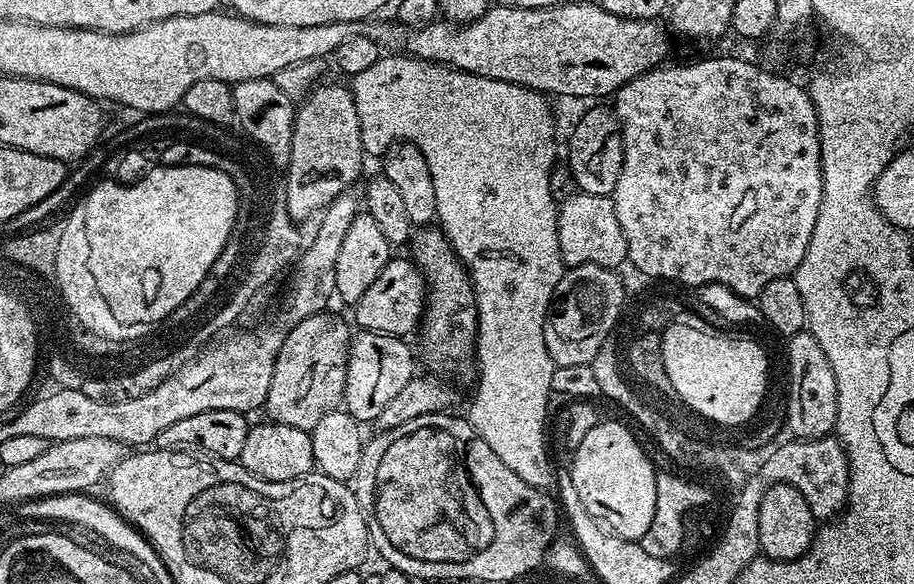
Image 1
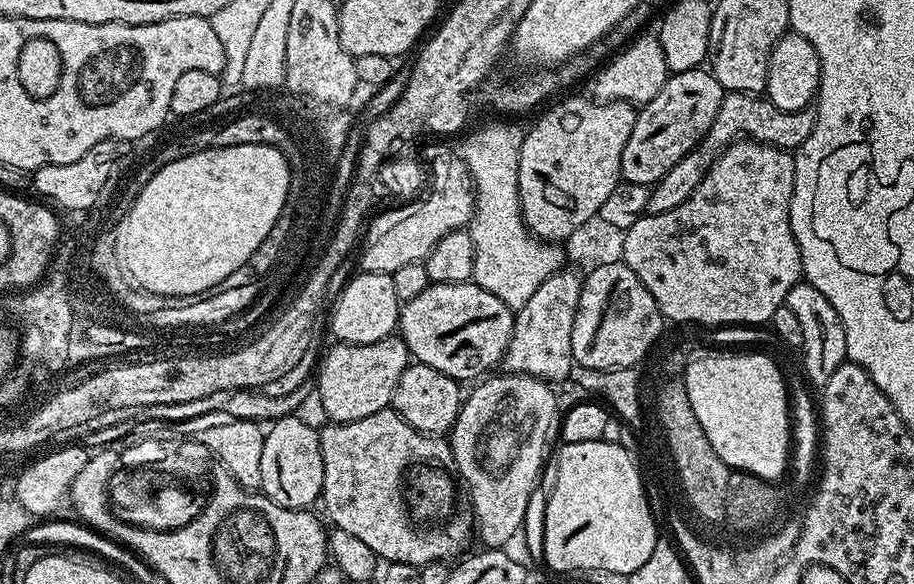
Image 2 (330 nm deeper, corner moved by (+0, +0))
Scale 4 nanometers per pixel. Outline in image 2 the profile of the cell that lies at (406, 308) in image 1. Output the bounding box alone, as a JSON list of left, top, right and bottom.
[398,282,513,382]

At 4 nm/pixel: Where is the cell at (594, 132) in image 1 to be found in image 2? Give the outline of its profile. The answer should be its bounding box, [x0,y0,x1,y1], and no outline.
[621,67,724,184]

